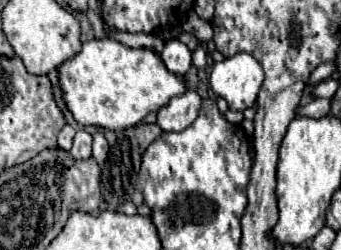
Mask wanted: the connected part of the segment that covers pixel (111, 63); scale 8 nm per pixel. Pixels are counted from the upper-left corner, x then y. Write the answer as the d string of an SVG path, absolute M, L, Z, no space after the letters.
M112 37L92 39L82 43L80 53L68 59L66 63L62 63L58 71L60 71L60 89L74 119L80 125L94 125L114 131L122 131L138 125L148 113L158 113L158 109L166 107L170 99L182 95L188 89L184 75L174 75L172 71L168 71L168 67L160 59L160 53L152 49L130 49L128 45Z

